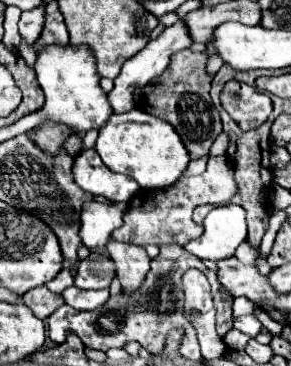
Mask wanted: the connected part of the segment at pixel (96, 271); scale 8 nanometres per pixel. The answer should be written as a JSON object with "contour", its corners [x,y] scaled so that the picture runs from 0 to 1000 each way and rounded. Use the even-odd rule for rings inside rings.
{"contour":[[[320,689],[306,705],[271,716],[265,749],[258,749],[258,781],[278,792],[340,792],[381,776],[395,754],[395,727],[381,705],[320,710]]]}

